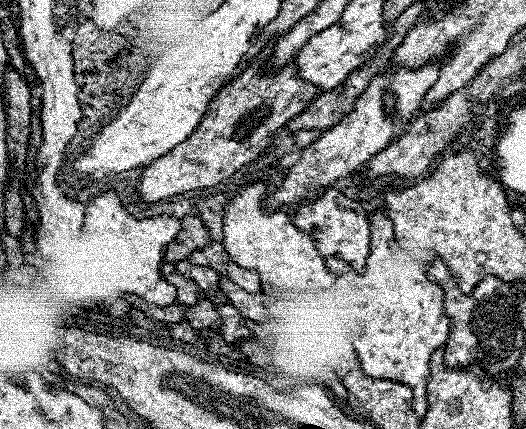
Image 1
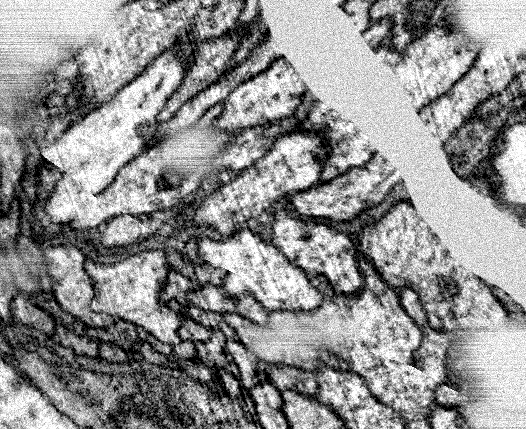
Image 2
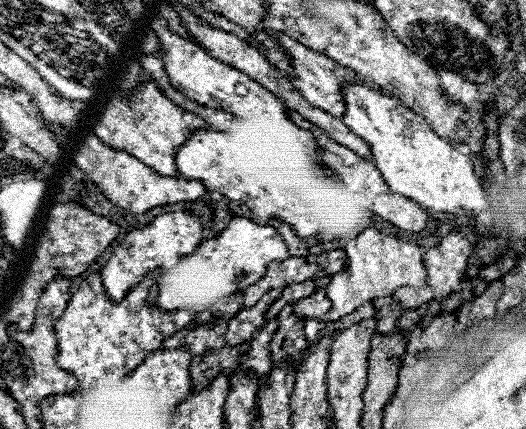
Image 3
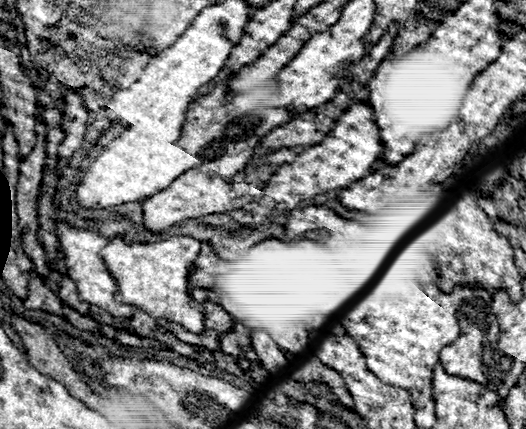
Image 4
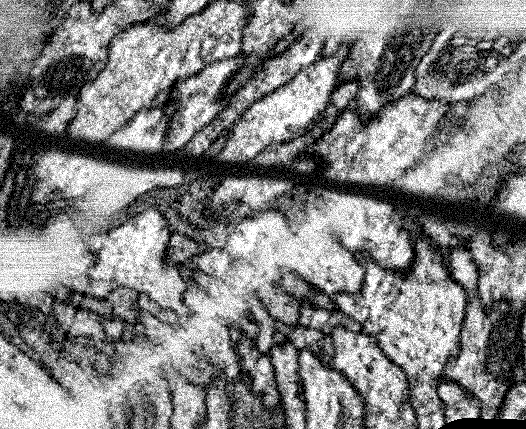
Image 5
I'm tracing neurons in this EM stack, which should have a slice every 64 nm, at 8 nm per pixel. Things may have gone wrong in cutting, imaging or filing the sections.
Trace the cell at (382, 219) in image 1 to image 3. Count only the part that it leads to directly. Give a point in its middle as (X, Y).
(100, 341)

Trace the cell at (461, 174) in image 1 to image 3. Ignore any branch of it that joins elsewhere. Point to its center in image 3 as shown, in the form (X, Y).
(73, 235)

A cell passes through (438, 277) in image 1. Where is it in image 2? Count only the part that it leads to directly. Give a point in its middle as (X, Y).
(447, 365)

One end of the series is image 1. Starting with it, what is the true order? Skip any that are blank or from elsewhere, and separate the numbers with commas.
1, 4, 2, 5, 3

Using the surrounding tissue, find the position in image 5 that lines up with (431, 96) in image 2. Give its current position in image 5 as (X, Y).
(412, 156)

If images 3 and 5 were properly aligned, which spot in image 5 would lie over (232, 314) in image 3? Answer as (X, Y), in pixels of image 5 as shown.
(294, 301)

